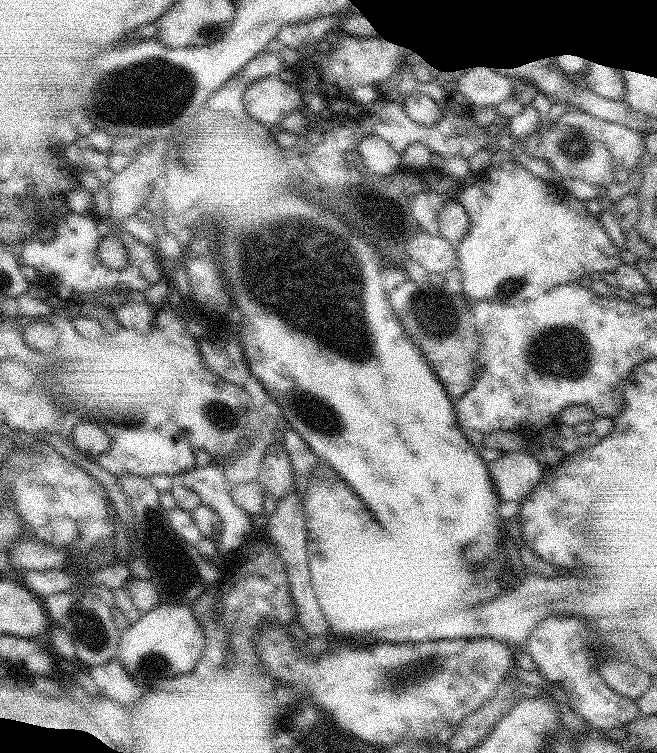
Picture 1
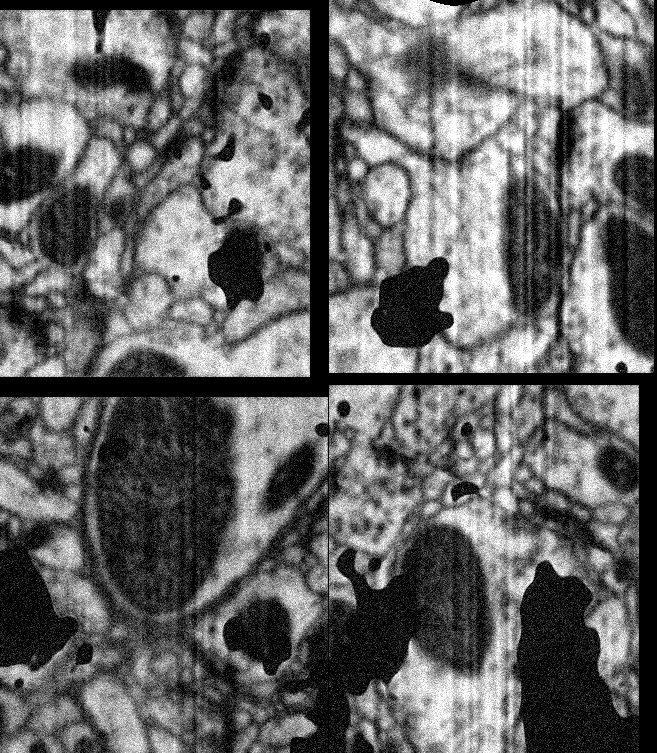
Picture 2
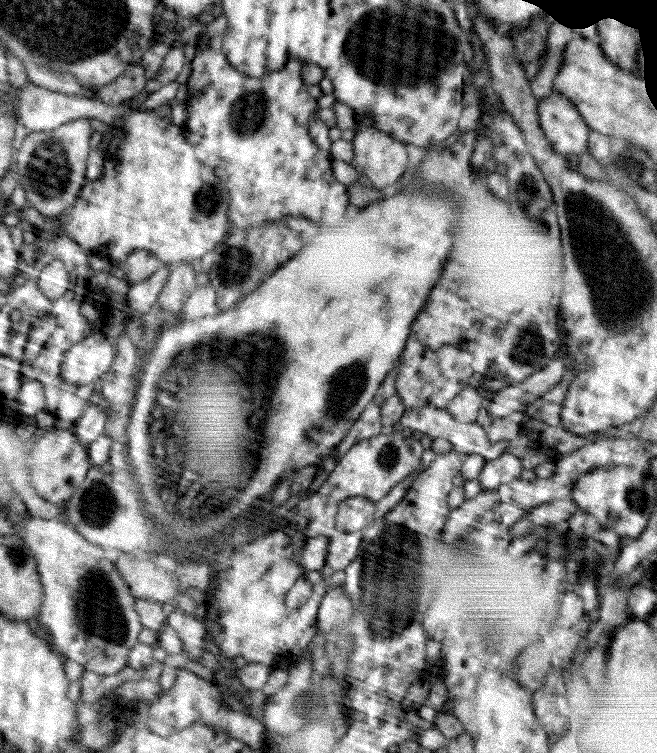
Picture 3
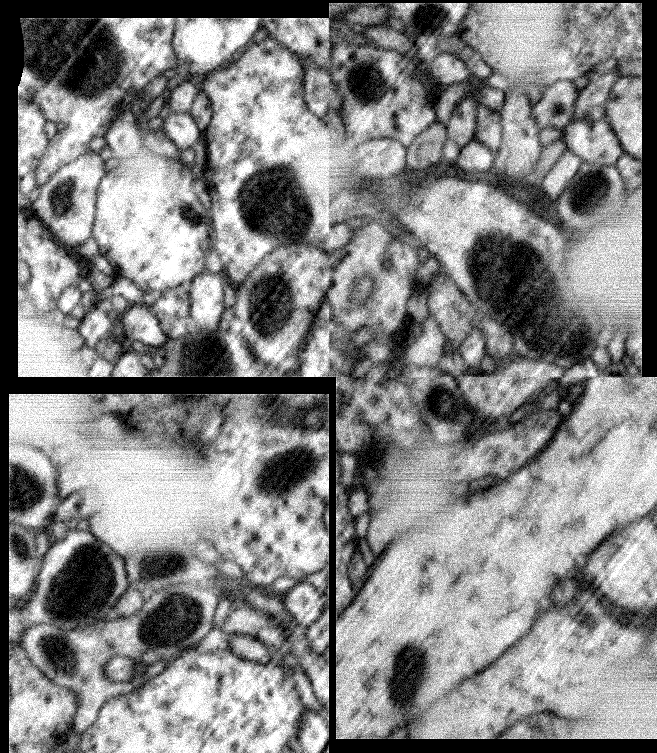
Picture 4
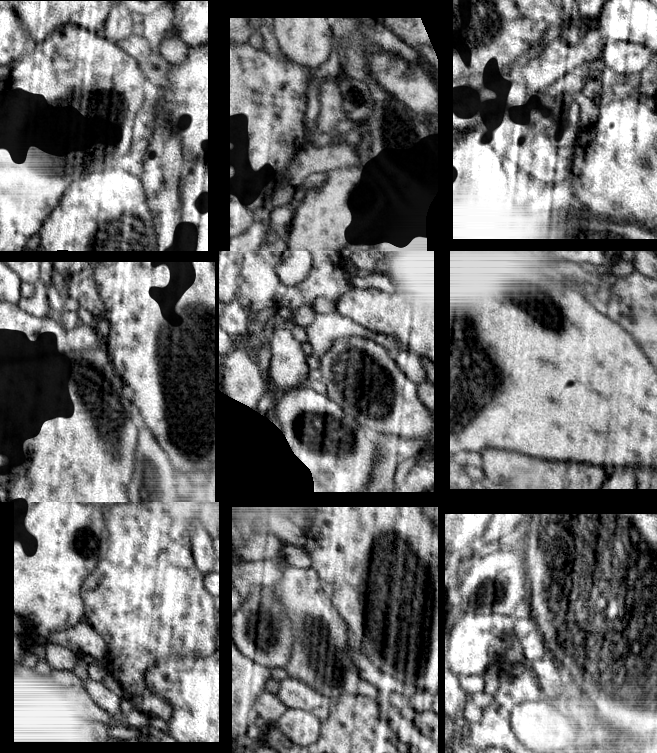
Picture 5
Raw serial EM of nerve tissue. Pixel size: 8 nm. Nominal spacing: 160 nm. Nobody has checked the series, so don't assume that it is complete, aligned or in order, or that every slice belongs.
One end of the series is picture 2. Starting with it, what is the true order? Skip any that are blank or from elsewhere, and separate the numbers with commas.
2, 5, 3, 1, 4

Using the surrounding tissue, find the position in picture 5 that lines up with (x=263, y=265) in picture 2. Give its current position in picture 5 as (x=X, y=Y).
(x=113, y=510)

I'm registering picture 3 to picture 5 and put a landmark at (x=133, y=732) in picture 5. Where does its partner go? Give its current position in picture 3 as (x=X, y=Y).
(x=191, y=13)

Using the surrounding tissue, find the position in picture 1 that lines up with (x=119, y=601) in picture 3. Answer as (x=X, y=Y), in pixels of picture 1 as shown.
(x=131, y=125)

